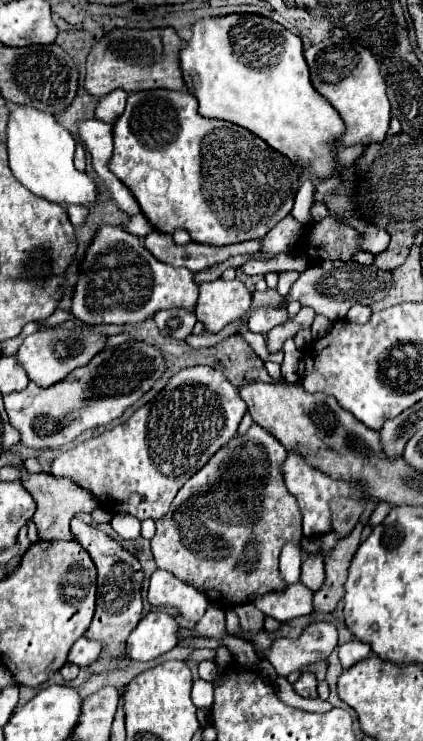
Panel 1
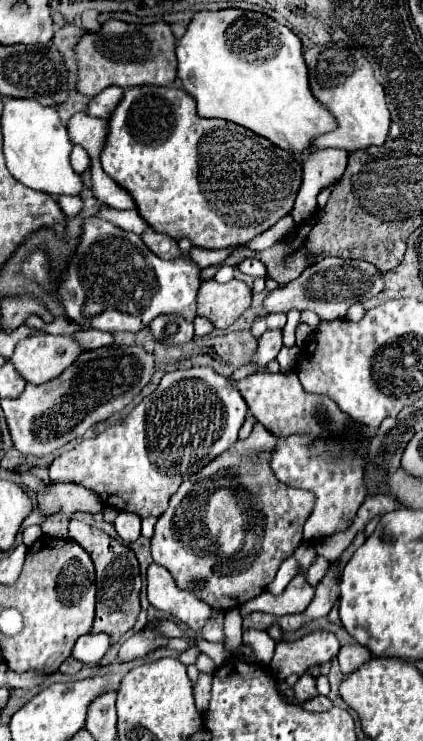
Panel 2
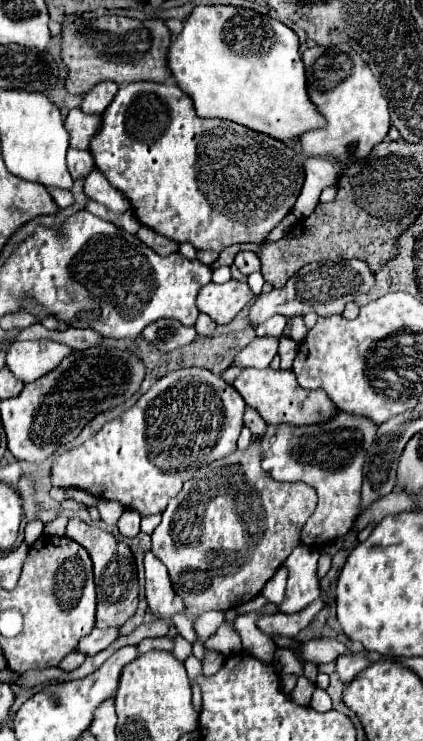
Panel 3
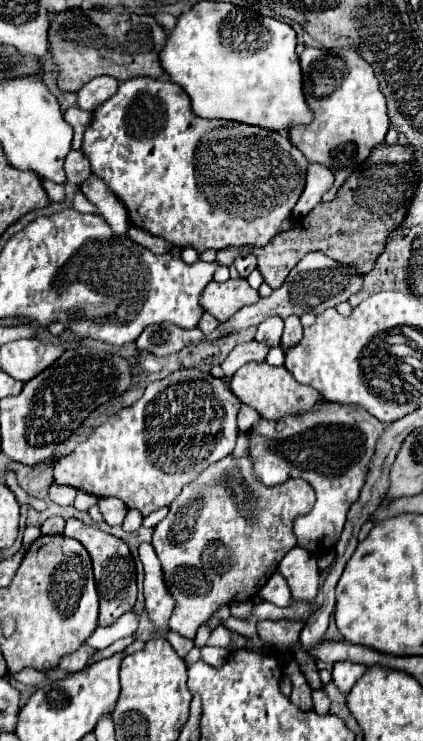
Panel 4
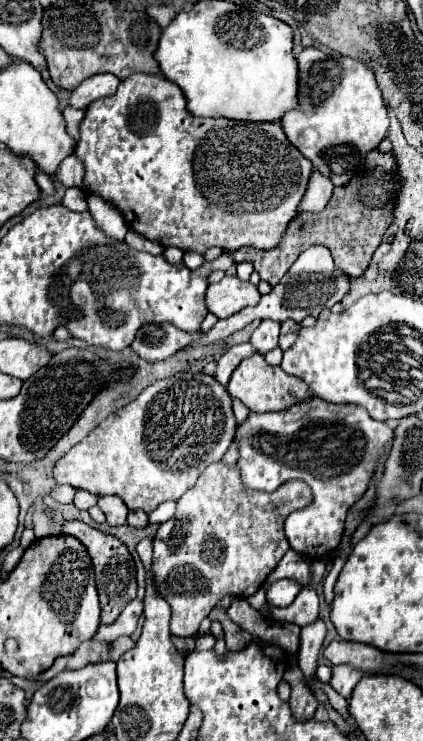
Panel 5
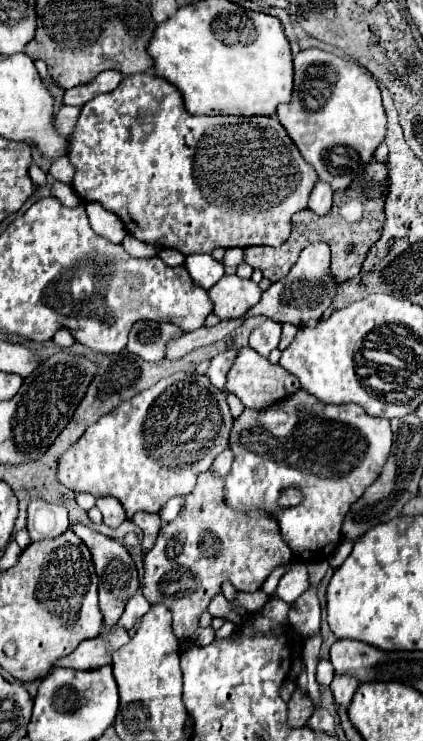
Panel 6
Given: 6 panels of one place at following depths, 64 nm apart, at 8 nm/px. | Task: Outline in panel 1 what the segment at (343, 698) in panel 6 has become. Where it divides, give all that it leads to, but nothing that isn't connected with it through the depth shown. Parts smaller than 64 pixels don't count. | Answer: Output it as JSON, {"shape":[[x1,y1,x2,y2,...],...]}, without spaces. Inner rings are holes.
{"shape":[[356,638,340,646,340,662,342,662,344,668,354,666,356,662,364,660,368,654,370,654,370,646,360,642,360,640,356,640]]}

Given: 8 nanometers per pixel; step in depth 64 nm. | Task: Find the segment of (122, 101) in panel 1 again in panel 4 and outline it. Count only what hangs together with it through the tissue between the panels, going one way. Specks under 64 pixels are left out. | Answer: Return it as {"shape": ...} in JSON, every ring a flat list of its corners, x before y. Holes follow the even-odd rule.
{"shape":[[102,76,96,80,90,80,80,92,78,92,78,108,94,112,100,104,104,104,110,96,114,96,118,90,118,82,114,78]]}

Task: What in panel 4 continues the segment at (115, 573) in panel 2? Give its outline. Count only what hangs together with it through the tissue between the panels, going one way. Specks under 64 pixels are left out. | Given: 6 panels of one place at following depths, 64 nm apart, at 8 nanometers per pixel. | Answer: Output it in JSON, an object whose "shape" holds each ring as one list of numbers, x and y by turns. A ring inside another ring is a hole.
{"shape":[[68,520,64,528,64,536,80,540,80,544,88,550,92,564,94,564,94,578,96,578,96,590,100,598,100,616,98,616,98,626,110,626,114,620,118,620,124,612,130,612,136,604,136,566,132,560,132,554,128,546,112,536,102,532,96,526,88,526,82,520]]}

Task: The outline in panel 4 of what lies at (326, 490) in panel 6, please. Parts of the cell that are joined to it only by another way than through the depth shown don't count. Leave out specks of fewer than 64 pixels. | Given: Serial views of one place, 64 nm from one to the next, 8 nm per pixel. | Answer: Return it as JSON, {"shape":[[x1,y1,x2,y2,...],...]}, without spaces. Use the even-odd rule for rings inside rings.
{"shape":[[326,402,304,416,286,416,282,420,262,418,250,430,248,454,254,460,254,470,262,484,276,486,290,478,302,478,316,490,312,512,294,522,298,546,306,548,314,556,336,546,346,524,346,514,360,496,376,440,382,432,384,424,364,408,332,402]]}

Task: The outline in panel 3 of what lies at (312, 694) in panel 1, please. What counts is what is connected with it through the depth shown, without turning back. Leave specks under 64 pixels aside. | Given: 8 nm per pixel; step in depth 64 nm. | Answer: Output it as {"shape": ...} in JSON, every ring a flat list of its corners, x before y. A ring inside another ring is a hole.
{"shape":[[300,676,296,688,294,688,292,694,290,694,290,698,292,698,296,704,300,704,300,706,308,706,308,704,310,704,310,698,312,698,312,692,314,692,314,684,312,684,308,678]]}

